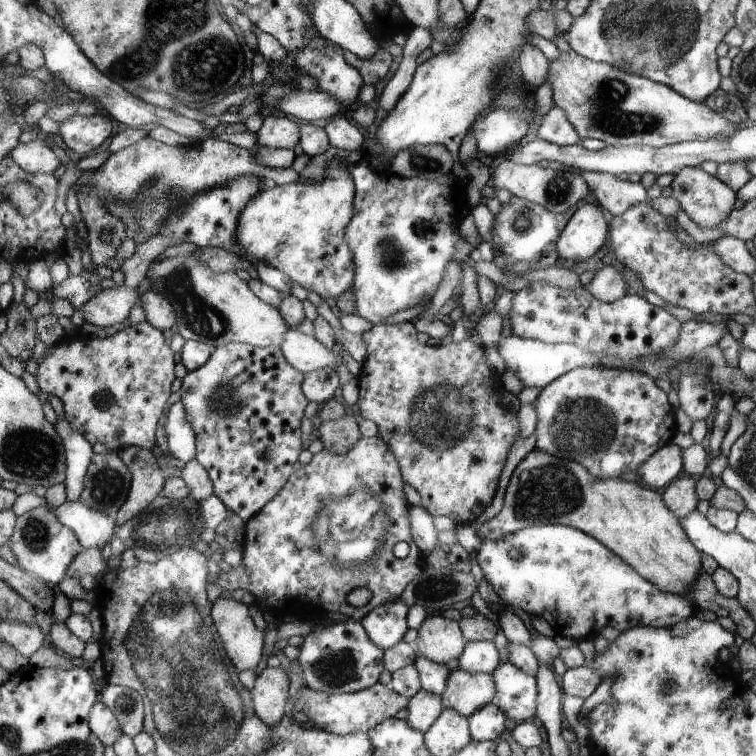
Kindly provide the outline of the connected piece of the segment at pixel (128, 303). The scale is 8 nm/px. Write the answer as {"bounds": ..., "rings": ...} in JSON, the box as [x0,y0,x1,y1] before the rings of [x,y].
{"bounds":[79,285,139,328],"rings":[[[120,285],[120,288],[114,290],[103,288],[100,294],[87,300],[79,310],[85,322],[106,328],[106,326],[124,322],[136,302],[139,302],[137,289]]]}

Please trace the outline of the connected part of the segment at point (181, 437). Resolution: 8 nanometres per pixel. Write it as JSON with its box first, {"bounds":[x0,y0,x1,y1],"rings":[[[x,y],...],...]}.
{"bounds":[165,401,197,463],"rings":[[[177,401],[170,406],[165,428],[168,446],[174,457],[187,463],[196,457],[197,435],[187,419],[185,406]]]}

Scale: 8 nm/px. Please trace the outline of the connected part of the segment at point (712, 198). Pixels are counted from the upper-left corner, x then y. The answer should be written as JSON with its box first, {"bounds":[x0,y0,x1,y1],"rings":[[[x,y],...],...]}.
{"bounds":[671,167,737,228],"rings":[[[682,167],[671,184],[672,196],[680,203],[681,209],[701,228],[716,228],[734,210],[737,192],[734,192],[719,178],[709,175],[698,167]]]}

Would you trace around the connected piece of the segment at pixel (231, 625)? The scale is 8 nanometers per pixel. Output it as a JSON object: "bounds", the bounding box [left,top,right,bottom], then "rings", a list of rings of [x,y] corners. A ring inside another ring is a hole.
{"bounds":[213,596,264,672],"rings":[[[230,596],[220,597],[214,602],[213,619],[237,672],[254,670],[262,660],[264,632],[261,627],[254,626],[248,605]]]}

